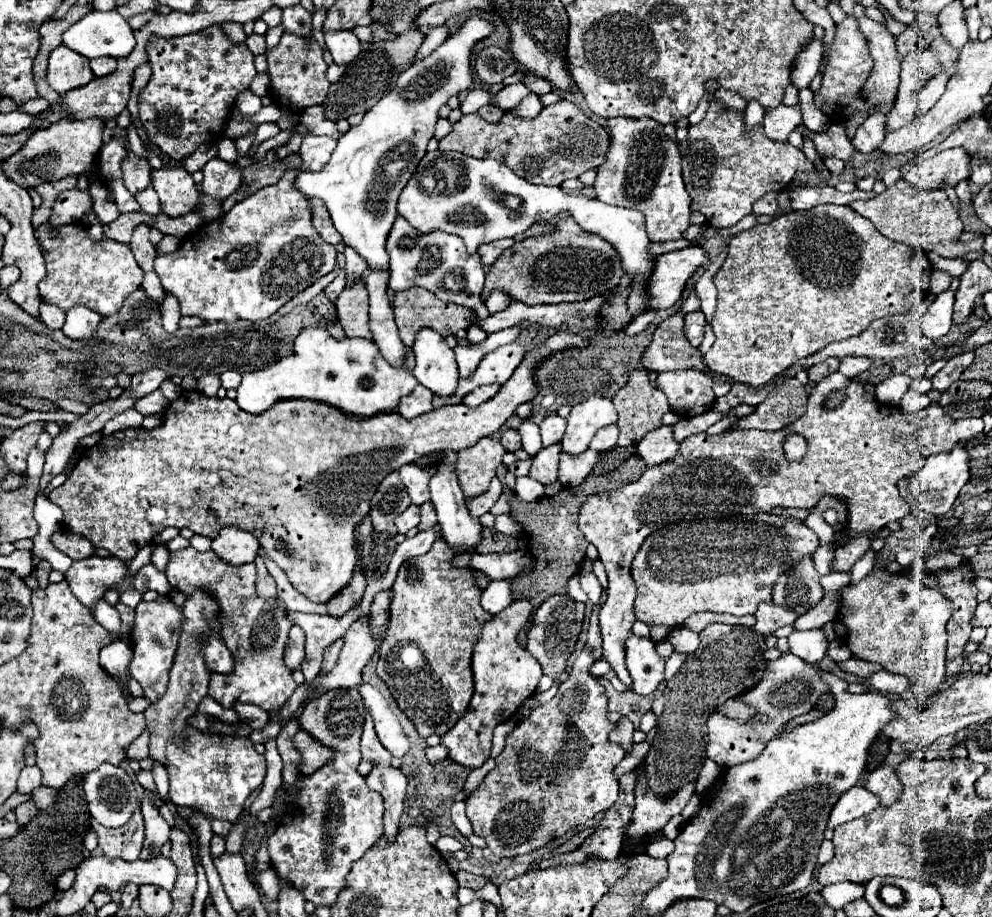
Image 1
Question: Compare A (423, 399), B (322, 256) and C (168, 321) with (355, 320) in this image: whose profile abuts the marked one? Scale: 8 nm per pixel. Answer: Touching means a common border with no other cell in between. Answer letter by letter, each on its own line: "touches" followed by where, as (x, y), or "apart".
A: apart
B: apart
C: apart

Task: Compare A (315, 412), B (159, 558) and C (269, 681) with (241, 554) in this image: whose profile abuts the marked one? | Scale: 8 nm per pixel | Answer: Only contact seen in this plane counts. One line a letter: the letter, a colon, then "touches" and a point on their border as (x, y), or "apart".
A: touches (242, 529)
B: apart
C: touches (229, 562)

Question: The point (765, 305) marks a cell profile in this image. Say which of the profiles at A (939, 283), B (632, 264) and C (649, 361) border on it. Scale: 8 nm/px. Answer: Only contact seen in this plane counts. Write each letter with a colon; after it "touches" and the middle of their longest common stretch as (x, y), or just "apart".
A: touches (929, 283)
B: apart
C: touches (705, 363)

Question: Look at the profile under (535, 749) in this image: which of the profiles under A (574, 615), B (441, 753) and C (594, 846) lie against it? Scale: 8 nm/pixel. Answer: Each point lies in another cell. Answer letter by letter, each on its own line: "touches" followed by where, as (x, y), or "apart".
A: touches (540, 704)
B: apart
C: touches (616, 798)

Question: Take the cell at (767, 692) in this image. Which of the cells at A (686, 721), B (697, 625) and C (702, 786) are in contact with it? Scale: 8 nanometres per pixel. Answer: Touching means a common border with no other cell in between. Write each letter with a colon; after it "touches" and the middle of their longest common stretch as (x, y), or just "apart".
A: touches (706, 733)
B: apart
C: touches (715, 762)

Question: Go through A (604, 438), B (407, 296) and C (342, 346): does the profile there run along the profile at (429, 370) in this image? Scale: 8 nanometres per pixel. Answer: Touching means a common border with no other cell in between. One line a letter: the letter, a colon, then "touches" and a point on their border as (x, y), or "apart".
A: apart
B: touches (431, 328)
C: touches (414, 366)

